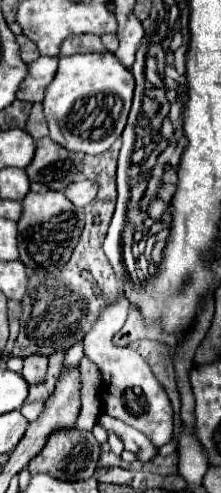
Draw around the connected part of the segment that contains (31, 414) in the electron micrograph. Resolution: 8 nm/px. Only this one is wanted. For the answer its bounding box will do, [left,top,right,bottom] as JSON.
[20,401,44,421]

